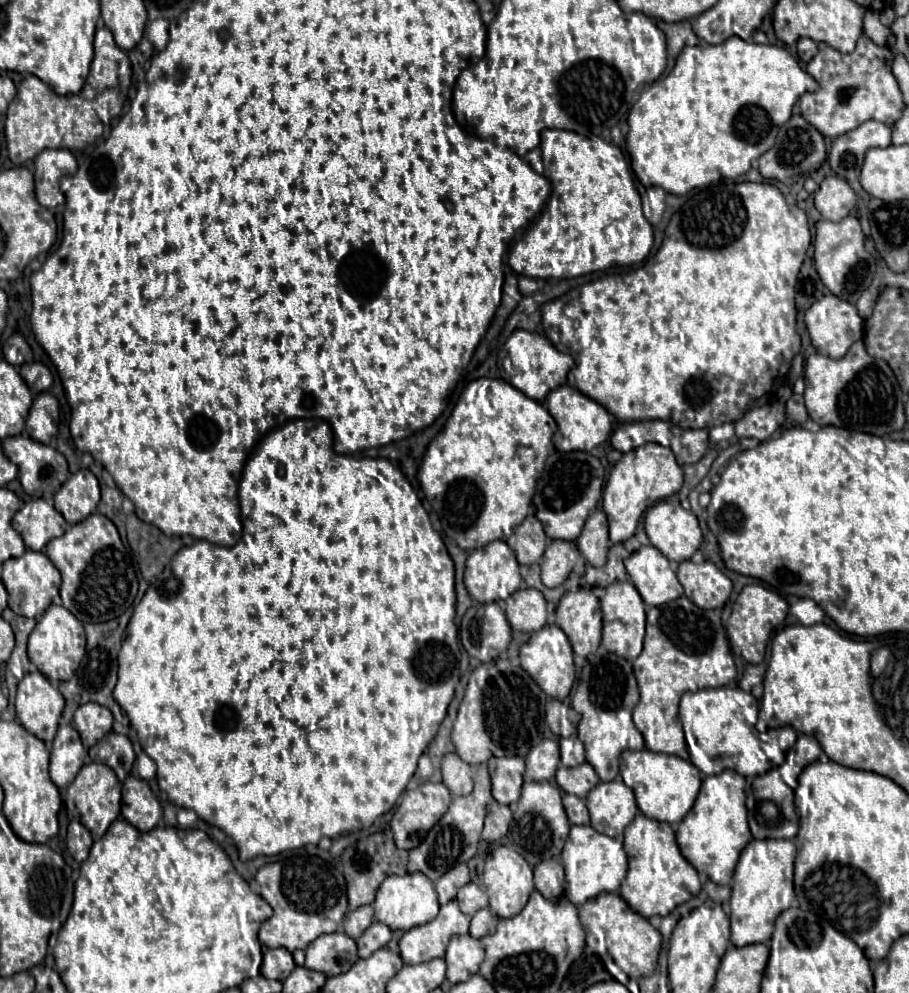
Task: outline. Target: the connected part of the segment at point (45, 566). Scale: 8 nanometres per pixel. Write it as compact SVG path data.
M27 549L19 559L9 559L3 563L1 581L9 593L9 607L13 611L29 619L39 619L45 613L45 609L51 605L53 597L59 593L61 575L47 555Z

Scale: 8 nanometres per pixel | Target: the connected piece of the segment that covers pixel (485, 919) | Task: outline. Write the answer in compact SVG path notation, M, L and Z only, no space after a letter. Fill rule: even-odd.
M481 909L479 913L475 913L475 915L473 915L469 933L471 933L473 937L489 935L489 933L495 929L495 921L497 921L497 917L495 917L489 909Z

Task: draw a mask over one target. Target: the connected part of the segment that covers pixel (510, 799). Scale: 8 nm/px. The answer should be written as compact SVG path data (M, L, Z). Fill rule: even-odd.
M491 757L489 773L495 801L501 805L517 803L523 785L525 761L521 757Z

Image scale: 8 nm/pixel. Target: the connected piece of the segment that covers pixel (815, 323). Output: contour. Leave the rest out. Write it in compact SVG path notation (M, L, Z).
M825 295L823 299L815 301L807 311L805 311L805 325L811 335L811 343L815 349L831 359L841 359L849 347L863 337L863 319L859 317L855 305L835 297L835 295Z

